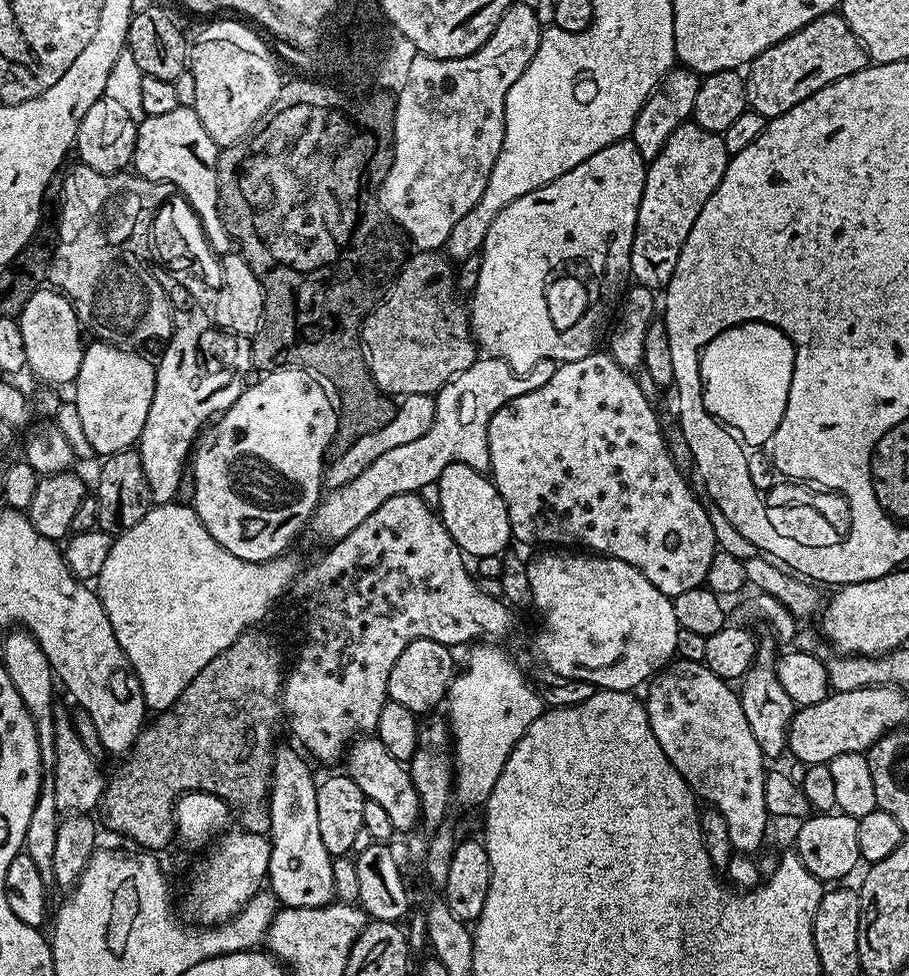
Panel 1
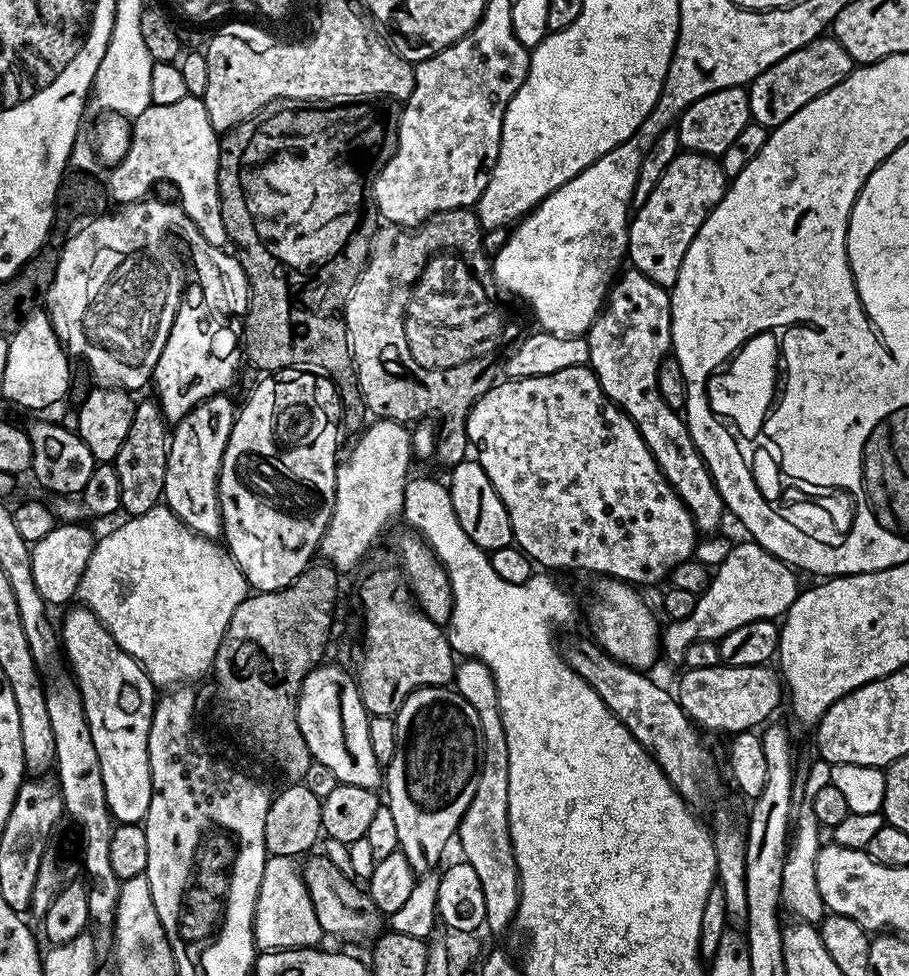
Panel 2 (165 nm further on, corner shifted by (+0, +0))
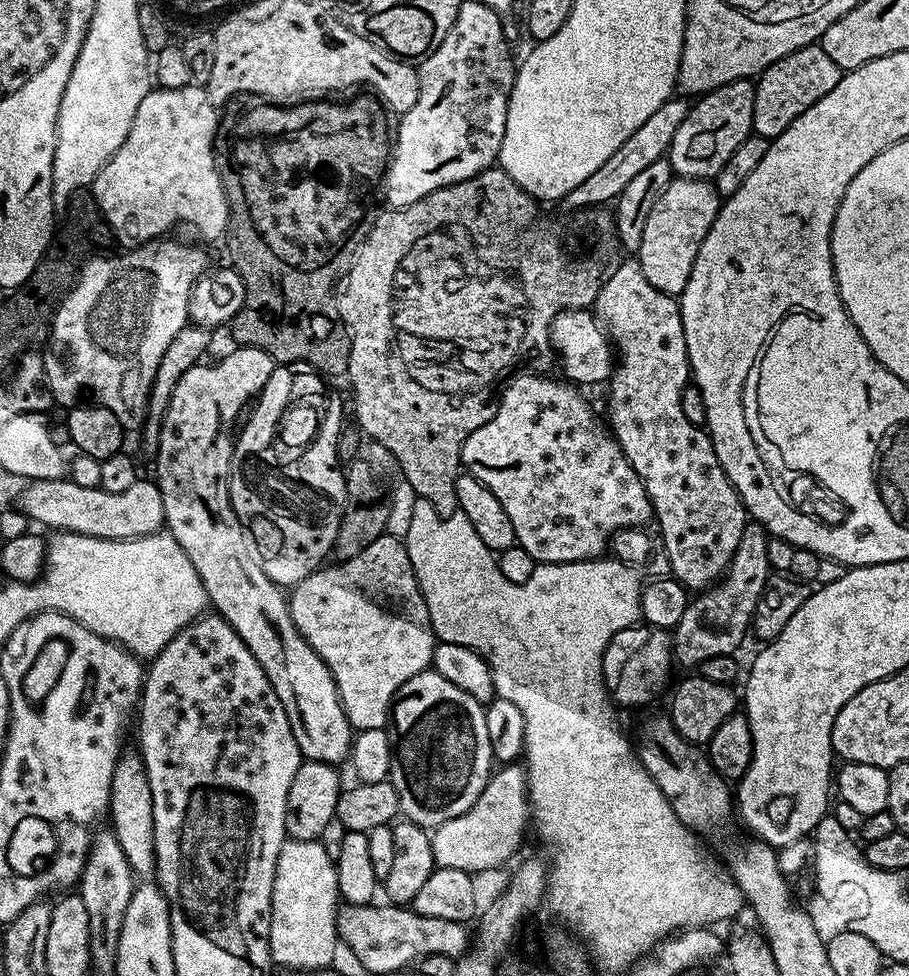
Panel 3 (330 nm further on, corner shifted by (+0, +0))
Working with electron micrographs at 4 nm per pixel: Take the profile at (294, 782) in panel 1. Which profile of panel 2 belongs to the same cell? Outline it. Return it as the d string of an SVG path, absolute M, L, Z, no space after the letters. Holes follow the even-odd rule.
M312 854L305 860L308 861L303 861L302 875L310 894L310 902L314 902L314 914L318 914L320 929L329 937L375 941L381 935L386 920L368 897L367 891L352 876L342 874L342 870L338 870L338 866L334 866L334 862L327 860L323 854Z

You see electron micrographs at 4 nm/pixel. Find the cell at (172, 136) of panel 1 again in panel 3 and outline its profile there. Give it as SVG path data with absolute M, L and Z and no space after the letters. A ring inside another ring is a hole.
M195 83L188 84L185 88L170 90L169 88L157 87L149 90L146 98L142 98L142 103L138 106L138 114L134 114L134 122L130 126L130 132L126 135L126 140L122 142L114 155L102 166L96 176L96 180L90 185L90 191L96 198L96 205L100 207L101 217L112 227L112 232L121 240L124 246L139 246L155 241L163 237L167 228L172 228L175 224L193 224L202 235L208 240L216 240L225 235L228 230L228 203L224 197L224 183L220 181L220 168L216 164L216 156L212 153L212 143L216 140L216 112L217 105L210 102L207 91Z

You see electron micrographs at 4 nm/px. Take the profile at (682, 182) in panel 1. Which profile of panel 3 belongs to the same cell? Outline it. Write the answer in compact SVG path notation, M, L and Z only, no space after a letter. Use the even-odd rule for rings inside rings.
M685 176L673 178L670 186L662 190L662 198L654 202L650 218L646 218L646 227L642 230L642 246L638 259L642 274L658 290L668 296L679 298L690 282L690 270L694 270L694 258L720 212L722 198L716 193L715 183L706 180L691 180Z

